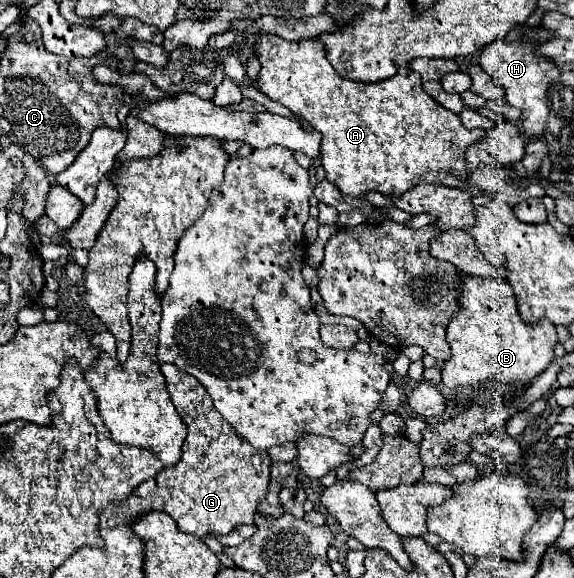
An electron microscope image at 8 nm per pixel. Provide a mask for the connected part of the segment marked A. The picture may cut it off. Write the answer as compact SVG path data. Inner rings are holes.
M260 35L254 43L254 55L260 61L260 75L258 85L264 95L272 101L282 103L294 115L308 121L316 131L322 133L322 147L320 147L320 161L326 171L326 179L334 183L344 195L360 197L366 191L378 191L382 195L396 195L400 197L410 187L418 183L438 183L460 190L469 190L472 195L484 195L458 177L468 173L464 151L468 145L482 139L482 129L466 129L460 123L460 117L436 103L424 89L422 79L408 67L400 67L398 73L386 81L378 83L358 83L350 81L336 73L336 69L326 59L326 49L322 41L308 39L308 41L284 41L276 35ZM456 171L458 177L450 175Z

